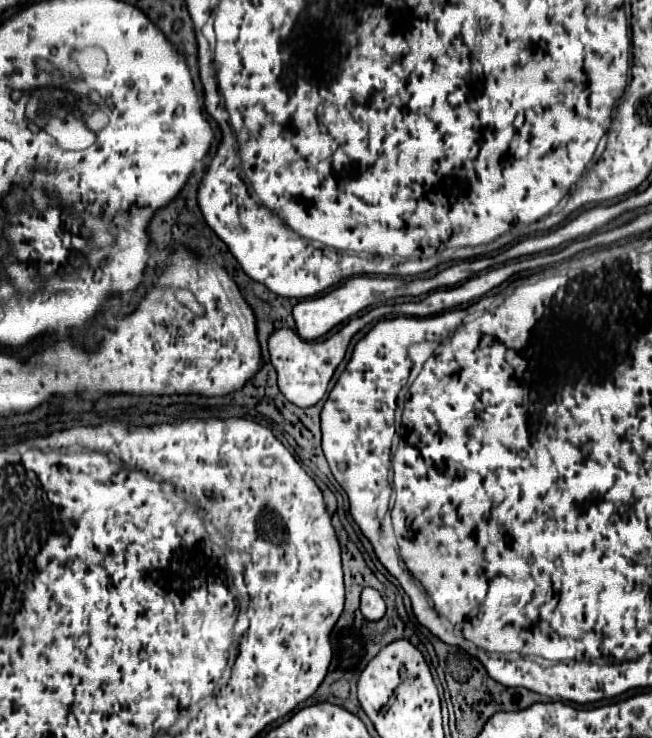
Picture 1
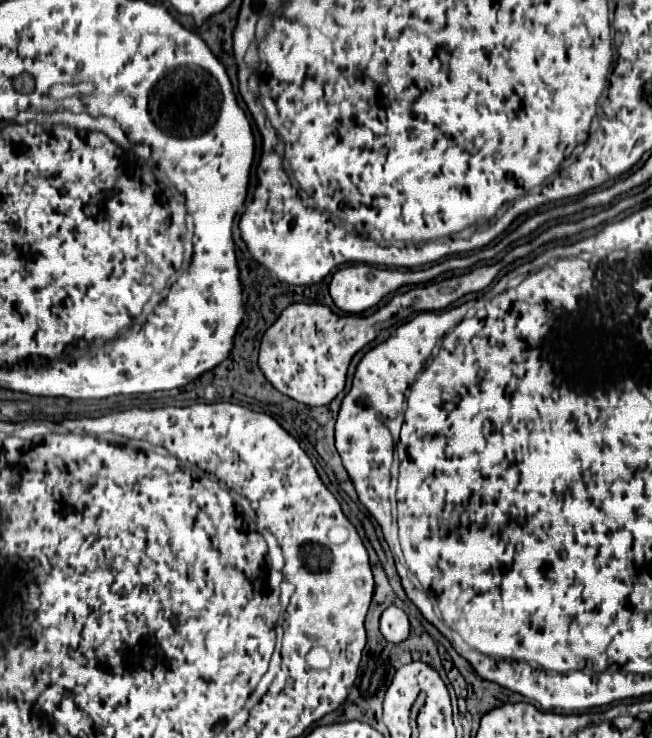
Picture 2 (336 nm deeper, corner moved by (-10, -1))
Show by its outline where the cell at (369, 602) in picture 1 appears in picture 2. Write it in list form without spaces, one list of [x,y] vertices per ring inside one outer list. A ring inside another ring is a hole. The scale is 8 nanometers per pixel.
[[[388,606],[380,616],[380,632],[388,642],[402,642],[410,634],[408,616],[396,606]]]

